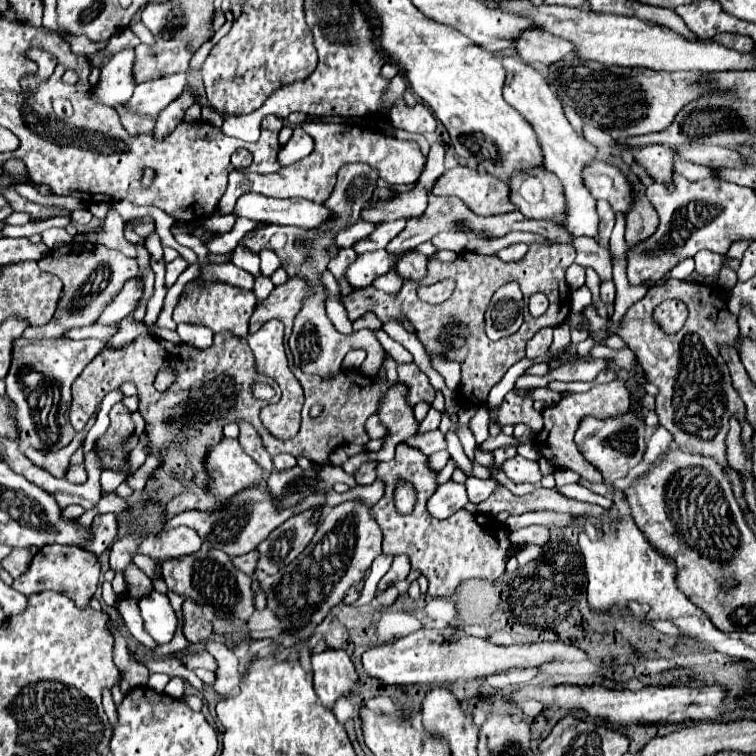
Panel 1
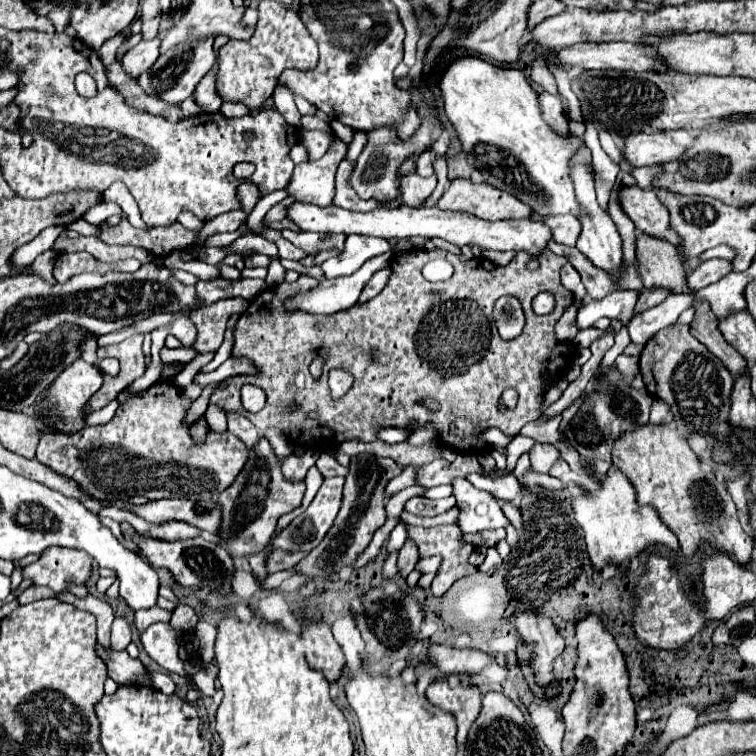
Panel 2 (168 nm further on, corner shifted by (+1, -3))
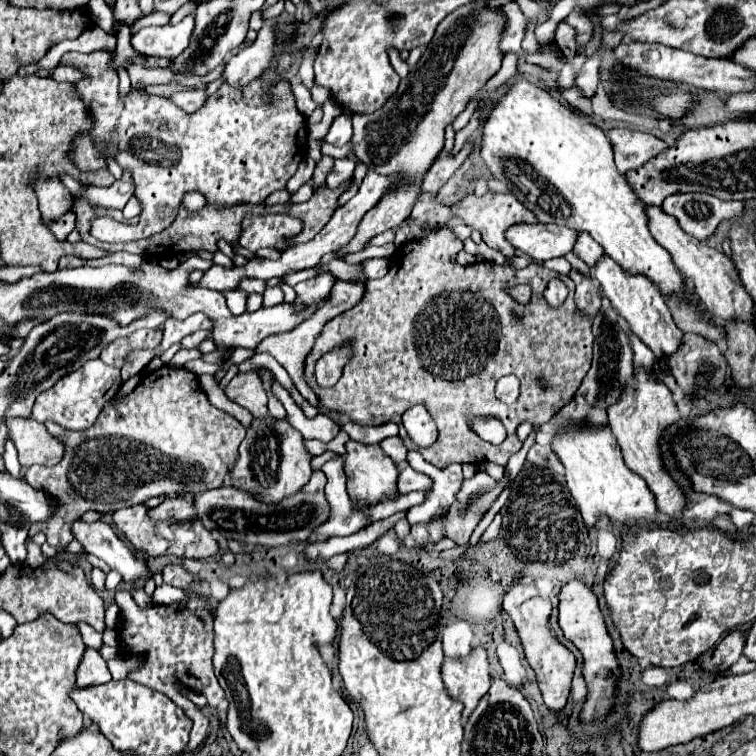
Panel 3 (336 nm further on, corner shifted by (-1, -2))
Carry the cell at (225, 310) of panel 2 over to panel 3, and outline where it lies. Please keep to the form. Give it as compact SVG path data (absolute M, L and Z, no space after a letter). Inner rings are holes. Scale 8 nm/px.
M205 330L205 332L195 332L193 336L187 336L187 338L183 338L183 348L197 348L207 336L211 334L211 330Z

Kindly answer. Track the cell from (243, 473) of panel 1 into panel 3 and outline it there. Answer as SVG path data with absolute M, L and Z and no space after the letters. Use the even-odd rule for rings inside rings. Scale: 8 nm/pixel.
M163 366L155 372L145 374L131 394L113 404L107 404L97 422L87 430L63 430L55 426L55 422L45 422L45 426L49 428L49 434L63 442L65 454L55 466L31 466L26 480L31 486L43 486L43 490L55 494L55 498L63 502L59 516L55 516L51 522L43 522L43 526L33 526L33 532L45 532L47 542L59 552L63 552L65 546L73 540L71 518L79 518L87 510L115 512L119 508L143 504L151 496L191 498L193 494L221 488L223 478L237 462L237 448L245 438L243 426L233 416L215 408L207 400L205 392L199 386L197 374L173 366Z

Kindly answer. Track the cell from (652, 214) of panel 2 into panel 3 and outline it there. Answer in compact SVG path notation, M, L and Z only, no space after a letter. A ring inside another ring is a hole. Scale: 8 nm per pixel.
M647 204L645 212L649 218L649 230L651 230L653 238L671 254L677 270L687 280L693 282L693 290L699 296L699 300L705 304L709 314L715 316L717 320L739 320L739 322L755 324L755 302L743 290L743 284L739 282L739 274L735 272L731 260L727 260L725 254L709 248L707 244L703 244L697 238L691 238L687 232L683 232L679 222L675 222L675 218L671 218L671 214L665 214L661 206Z

